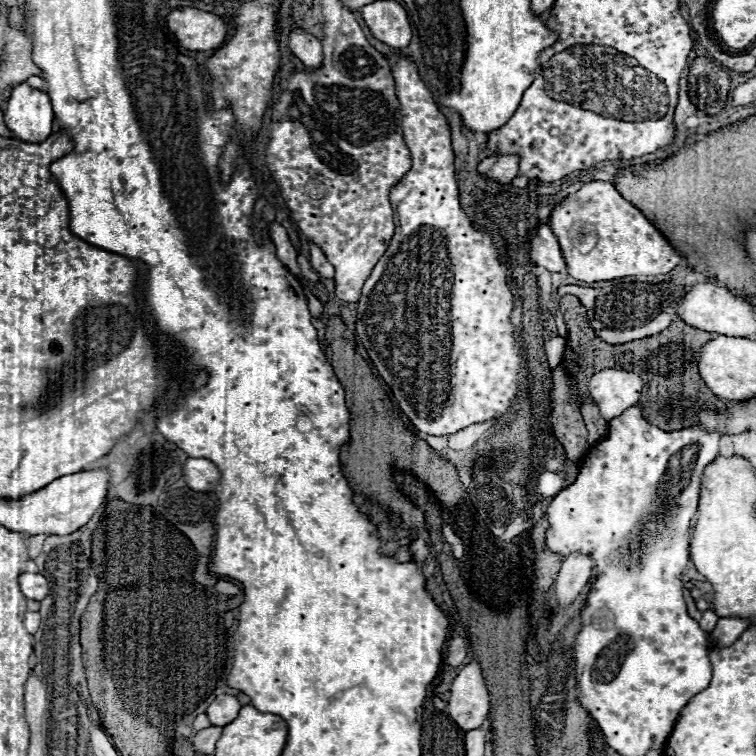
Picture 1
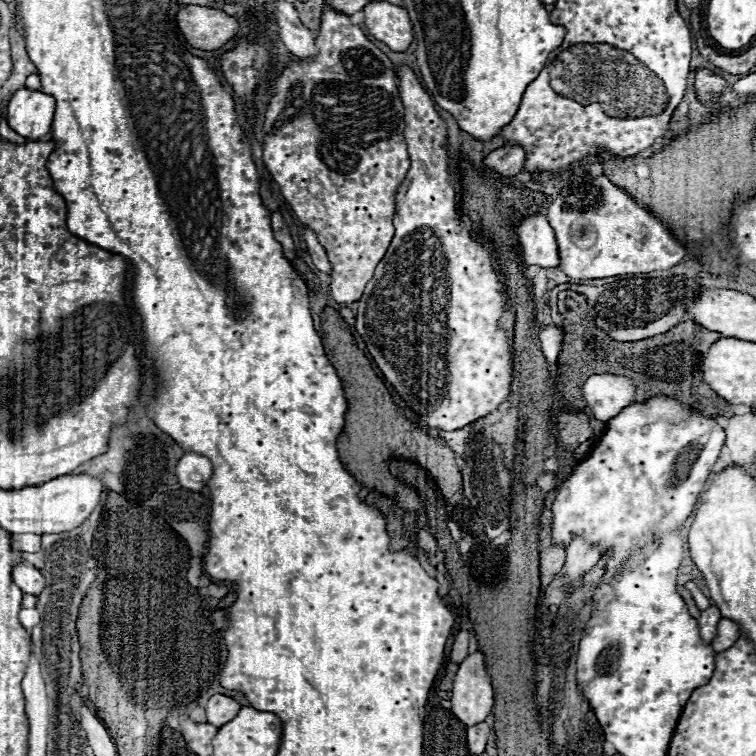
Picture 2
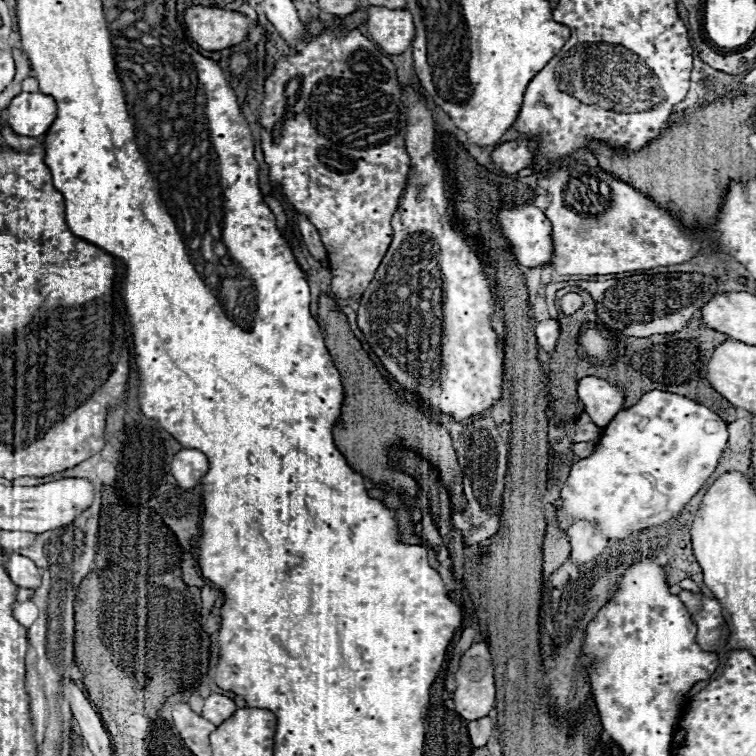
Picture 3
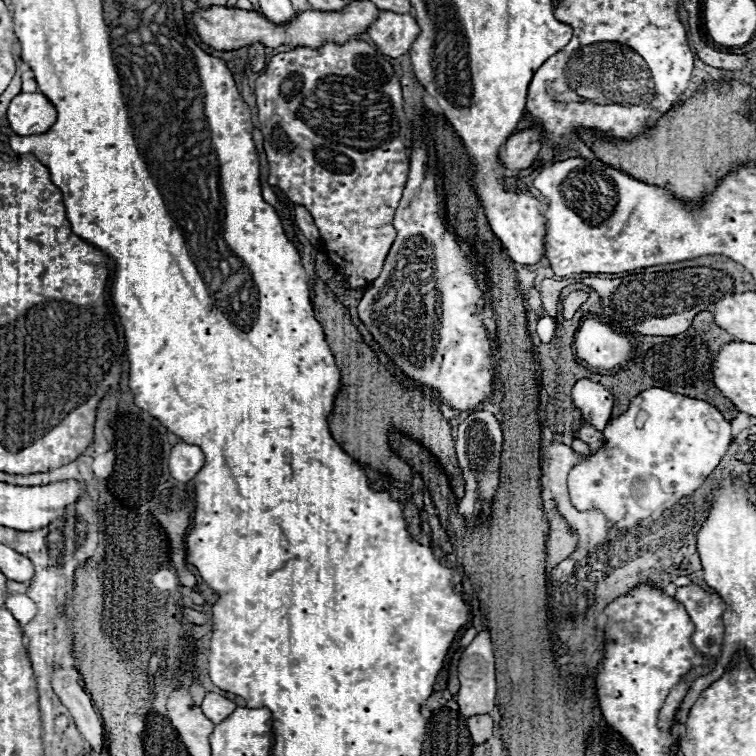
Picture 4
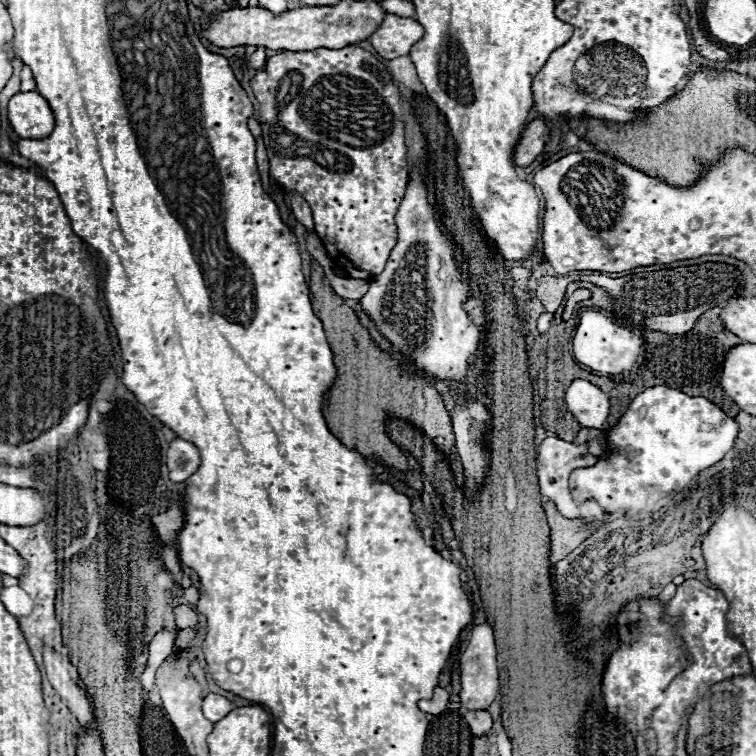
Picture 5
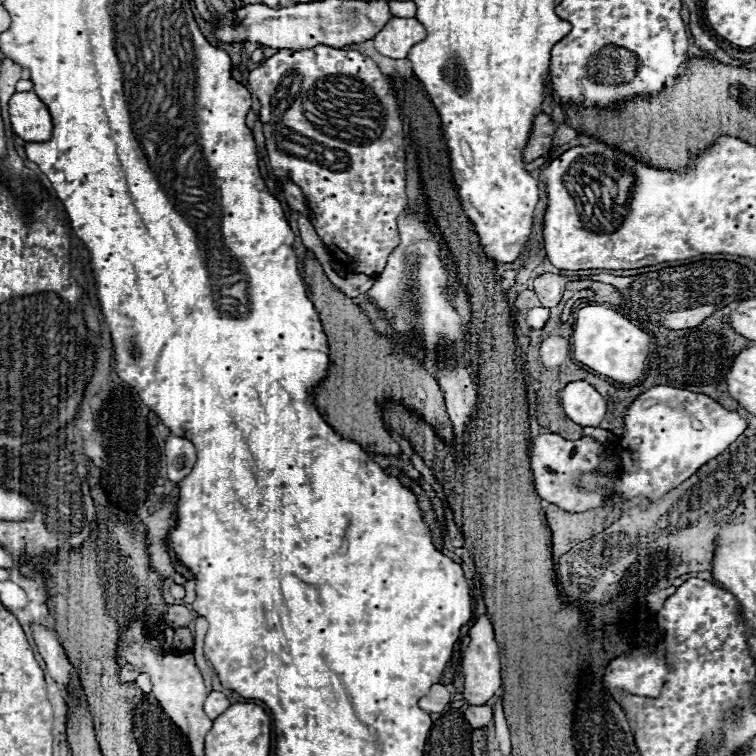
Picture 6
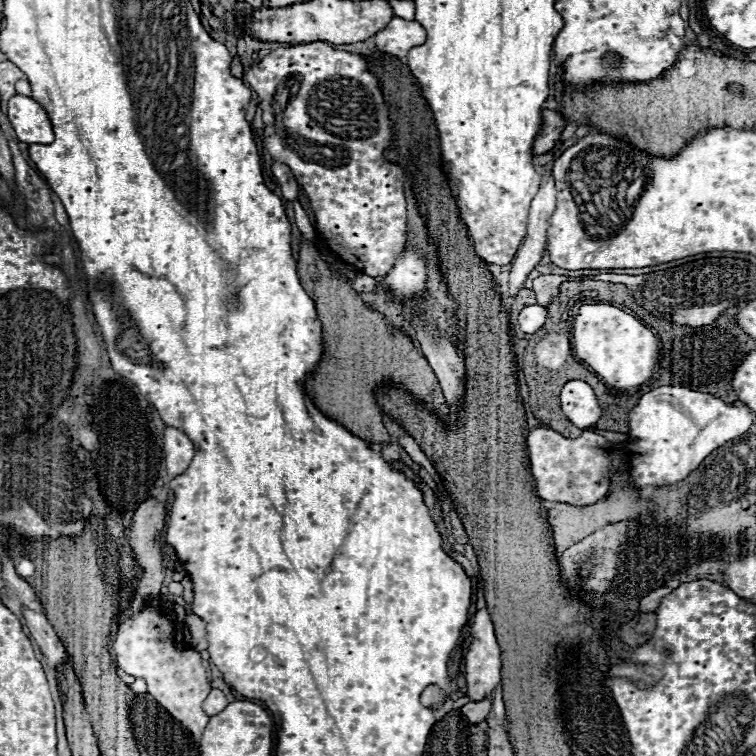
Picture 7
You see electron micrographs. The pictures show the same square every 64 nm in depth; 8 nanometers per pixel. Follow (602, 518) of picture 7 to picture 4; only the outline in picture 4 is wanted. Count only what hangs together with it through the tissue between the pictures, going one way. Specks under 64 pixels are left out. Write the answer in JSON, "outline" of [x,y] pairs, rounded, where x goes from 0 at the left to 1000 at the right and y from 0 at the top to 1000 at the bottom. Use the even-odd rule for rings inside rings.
{"outline":[[[733,661],[720,664],[720,677],[725,680],[728,688],[728,706],[722,714],[722,754],[728,757],[762,728],[765,712],[751,696],[751,690],[738,680]]]}

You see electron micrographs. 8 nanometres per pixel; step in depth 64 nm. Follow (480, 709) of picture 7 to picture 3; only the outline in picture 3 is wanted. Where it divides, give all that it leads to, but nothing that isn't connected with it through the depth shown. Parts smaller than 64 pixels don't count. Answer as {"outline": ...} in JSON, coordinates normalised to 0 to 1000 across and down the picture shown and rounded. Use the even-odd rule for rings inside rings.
{"outline":[[[646,947],[619,958],[619,971],[622,971],[622,981],[624,981],[627,989],[643,987],[643,981],[648,976],[648,968],[651,968],[651,955],[648,955]]]}

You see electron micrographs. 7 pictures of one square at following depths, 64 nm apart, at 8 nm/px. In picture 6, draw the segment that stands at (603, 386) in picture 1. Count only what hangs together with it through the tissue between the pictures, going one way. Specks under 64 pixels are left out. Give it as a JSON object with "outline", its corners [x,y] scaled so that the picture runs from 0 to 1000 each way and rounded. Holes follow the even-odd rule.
{"outline":[[[759,503],[746,513],[743,534],[746,545],[770,566],[791,566],[802,550],[802,529],[772,503]]]}

